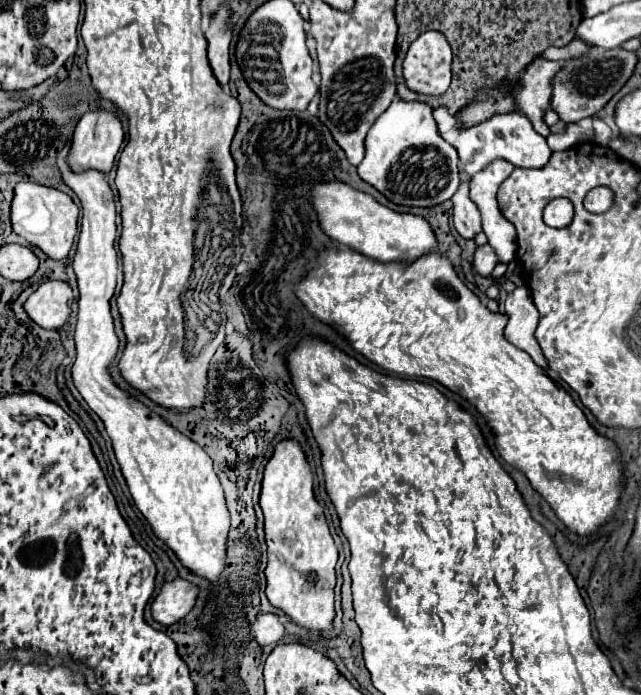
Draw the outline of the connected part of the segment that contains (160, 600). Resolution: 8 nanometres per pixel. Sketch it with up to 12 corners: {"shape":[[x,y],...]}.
{"shape":[[183,578],[165,582],[151,604],[159,624],[179,622],[199,588]]}

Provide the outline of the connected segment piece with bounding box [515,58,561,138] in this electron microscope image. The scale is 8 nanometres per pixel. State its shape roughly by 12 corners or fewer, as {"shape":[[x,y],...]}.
{"shape":[[535,58],[519,80],[515,100],[547,138],[543,110],[559,62]]}

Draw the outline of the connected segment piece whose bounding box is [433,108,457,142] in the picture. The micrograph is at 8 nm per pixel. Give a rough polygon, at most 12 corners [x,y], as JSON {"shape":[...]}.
{"shape":[[447,108],[433,110],[439,134],[451,142],[455,118]]}

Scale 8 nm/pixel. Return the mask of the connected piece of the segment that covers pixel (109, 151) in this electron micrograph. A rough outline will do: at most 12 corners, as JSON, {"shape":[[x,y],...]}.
{"shape":[[109,110],[75,126],[71,168],[109,174],[125,140]]}

